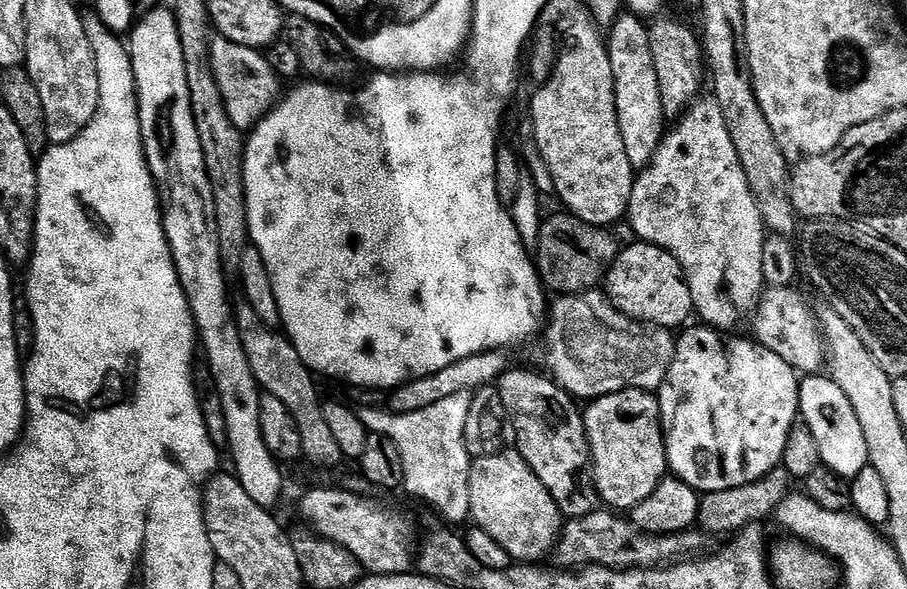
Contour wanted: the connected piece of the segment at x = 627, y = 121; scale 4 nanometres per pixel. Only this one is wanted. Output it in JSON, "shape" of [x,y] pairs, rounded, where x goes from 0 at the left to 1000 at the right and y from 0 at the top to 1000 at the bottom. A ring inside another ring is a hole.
{"shape":[[[699,24],[684,25],[675,42],[668,71],[677,124],[677,166],[686,241],[698,285],[702,289],[713,285],[734,226],[730,161],[721,115],[720,63],[707,41],[707,32]]]}

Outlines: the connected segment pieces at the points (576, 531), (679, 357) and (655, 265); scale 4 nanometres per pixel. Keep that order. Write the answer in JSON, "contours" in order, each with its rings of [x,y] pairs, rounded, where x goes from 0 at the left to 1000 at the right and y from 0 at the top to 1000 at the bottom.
{"contours":[[[[660,866],[645,878],[627,881],[623,888],[617,922],[611,932],[612,963],[617,968],[639,968],[645,961],[659,964],[719,964],[749,947],[759,947],[771,939],[778,917],[772,900],[746,903],[744,908],[719,908],[700,893],[696,881],[675,866]]],[[[771,553],[772,557],[763,557],[760,555],[757,560],[751,562],[749,565],[748,576],[744,579],[743,584],[743,618],[746,626],[749,625],[759,625],[760,638],[759,638],[759,667],[754,672],[754,681],[750,686],[750,694],[745,699],[745,720],[750,727],[754,727],[754,740],[759,747],[763,747],[763,761],[764,767],[759,767],[754,774],[754,781],[756,786],[759,786],[759,795],[761,800],[763,800],[762,813],[766,817],[771,827],[775,830],[777,837],[785,835],[785,834],[800,834],[803,829],[817,829],[818,825],[822,825],[827,818],[836,818],[840,810],[849,806],[849,803],[857,800],[861,793],[862,783],[864,779],[864,766],[867,764],[868,757],[868,747],[869,740],[872,735],[873,723],[877,720],[877,716],[880,713],[880,694],[882,691],[881,683],[881,662],[882,662],[882,645],[880,643],[880,632],[879,626],[874,625],[873,620],[868,618],[867,613],[863,611],[863,608],[860,606],[859,596],[852,594],[850,589],[843,587],[837,581],[835,581],[832,576],[826,574],[826,577],[805,577],[809,574],[803,574],[799,577],[803,577],[797,584],[794,576],[796,576],[795,565],[793,562],[788,562],[783,555],[779,553]]],[[[700,413],[680,438],[676,455],[674,450],[668,469],[669,501],[697,543],[738,560],[753,559],[757,543],[764,542],[765,525],[752,452],[724,414]]]]}

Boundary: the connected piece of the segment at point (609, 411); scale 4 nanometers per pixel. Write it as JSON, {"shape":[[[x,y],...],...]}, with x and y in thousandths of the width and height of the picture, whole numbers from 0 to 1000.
{"shape":[[[691,659],[689,666],[662,672],[647,688],[643,725],[647,735],[650,781],[656,791],[655,813],[660,829],[665,854],[675,866],[696,866],[722,835],[736,795],[736,767],[732,762],[732,727],[728,722],[728,686],[717,666],[702,659]]]}

